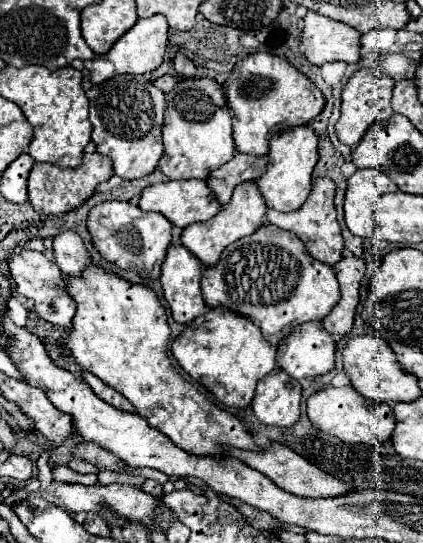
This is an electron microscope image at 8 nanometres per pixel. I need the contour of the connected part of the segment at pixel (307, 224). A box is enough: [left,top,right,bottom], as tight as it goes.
[266,178,344,266]

